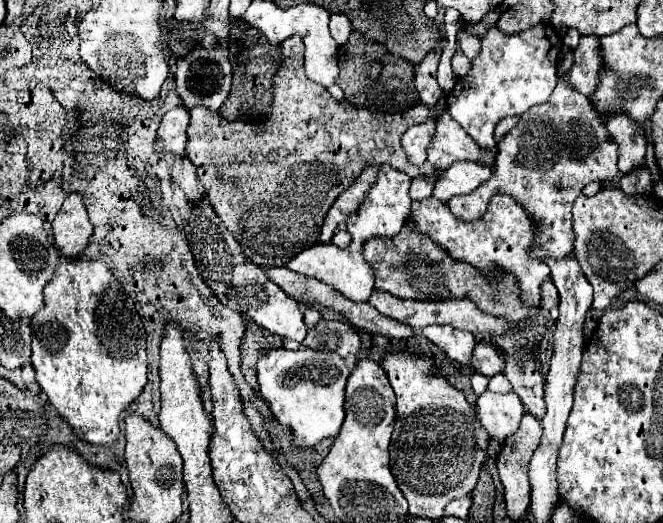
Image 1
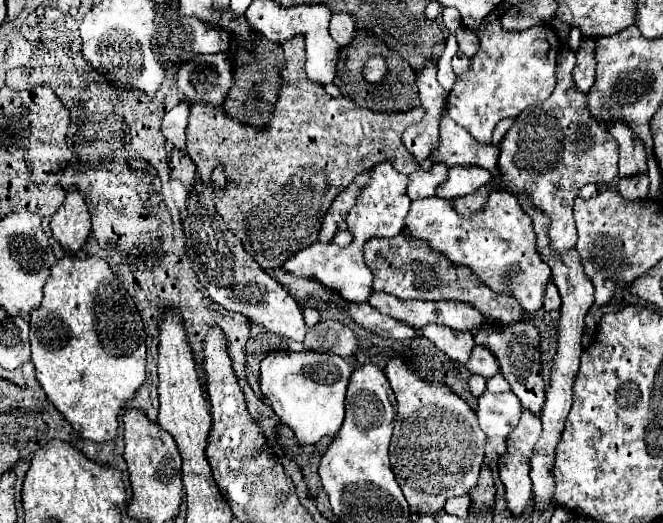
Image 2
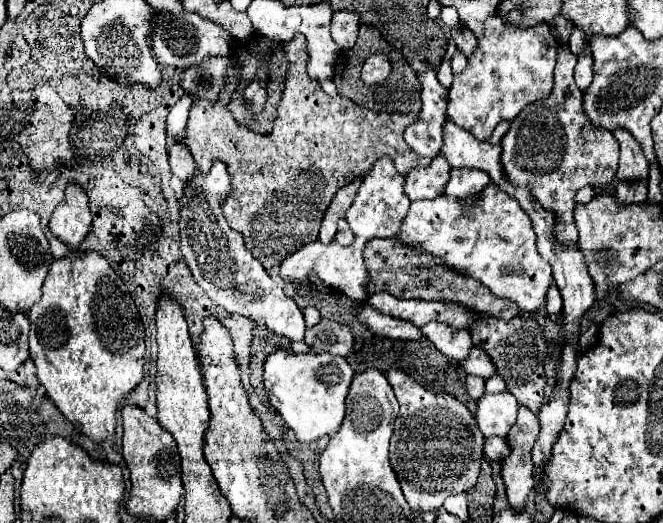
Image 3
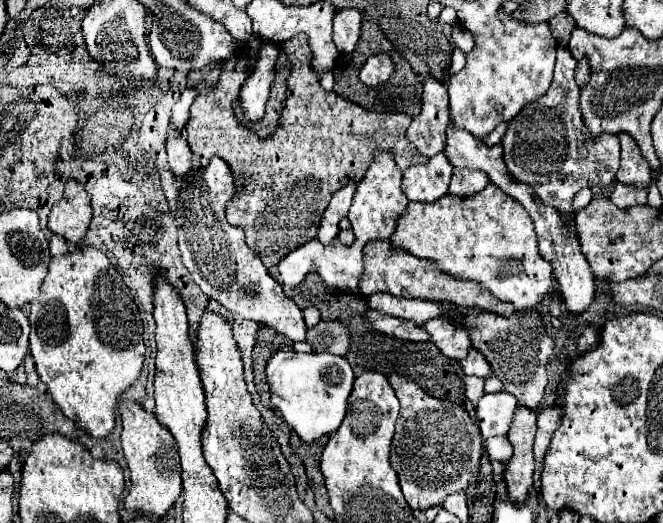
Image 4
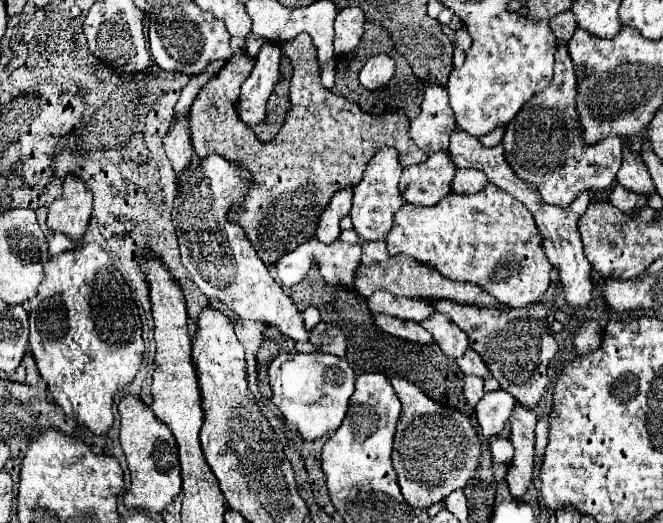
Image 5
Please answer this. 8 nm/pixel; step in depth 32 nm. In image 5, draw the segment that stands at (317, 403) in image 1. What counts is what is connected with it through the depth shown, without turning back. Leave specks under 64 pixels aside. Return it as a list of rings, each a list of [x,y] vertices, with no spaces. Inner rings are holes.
[[[280,354],[268,368],[268,376],[270,376],[270,386],[274,392],[274,404],[280,408],[280,412],[284,414],[288,424],[296,424],[300,436],[304,440],[316,440],[328,432],[334,432],[348,410],[348,402],[350,396],[354,394],[354,380],[356,374],[350,368],[350,364],[338,356],[332,354]]]

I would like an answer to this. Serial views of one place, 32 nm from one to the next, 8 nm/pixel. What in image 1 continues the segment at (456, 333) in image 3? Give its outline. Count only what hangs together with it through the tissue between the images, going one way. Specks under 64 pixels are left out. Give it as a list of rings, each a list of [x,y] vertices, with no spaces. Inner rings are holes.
[[[426,326],[424,336],[434,342],[450,360],[460,362],[460,364],[468,364],[472,358],[472,350],[476,346],[476,340],[470,332],[462,332],[456,328],[448,328],[448,326]]]

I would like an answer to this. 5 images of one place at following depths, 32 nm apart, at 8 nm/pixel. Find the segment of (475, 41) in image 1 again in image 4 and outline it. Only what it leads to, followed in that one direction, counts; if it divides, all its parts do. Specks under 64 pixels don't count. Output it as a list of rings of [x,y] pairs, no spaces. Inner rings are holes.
[[[458,26],[458,28],[454,28],[454,32],[452,32],[452,40],[454,40],[454,44],[462,50],[462,52],[470,52],[472,50],[472,46],[474,46],[474,38],[470,36],[470,32],[464,28],[464,26]]]

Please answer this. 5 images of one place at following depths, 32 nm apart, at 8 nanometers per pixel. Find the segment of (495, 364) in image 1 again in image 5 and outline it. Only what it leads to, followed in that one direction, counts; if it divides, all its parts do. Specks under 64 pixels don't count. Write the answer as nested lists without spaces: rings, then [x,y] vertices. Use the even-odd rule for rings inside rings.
[[[468,348],[468,352],[464,352],[462,358],[456,360],[458,368],[464,372],[464,374],[472,374],[472,376],[480,376],[480,378],[486,378],[490,374],[488,366],[480,360],[480,356]]]

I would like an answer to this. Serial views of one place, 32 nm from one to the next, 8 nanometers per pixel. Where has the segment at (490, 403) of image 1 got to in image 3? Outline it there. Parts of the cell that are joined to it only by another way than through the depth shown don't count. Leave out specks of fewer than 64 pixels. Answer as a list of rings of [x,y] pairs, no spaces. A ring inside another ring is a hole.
[[[510,392],[484,394],[478,400],[476,422],[484,438],[506,436],[512,424],[516,422],[516,412],[518,412],[518,402]]]

